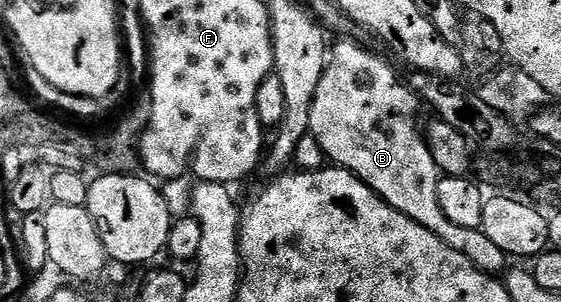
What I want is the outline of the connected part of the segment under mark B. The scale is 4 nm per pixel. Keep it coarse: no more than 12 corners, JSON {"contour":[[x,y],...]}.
{"contour":[[342,38],[309,135],[481,272],[508,257],[440,206],[418,93]]}

